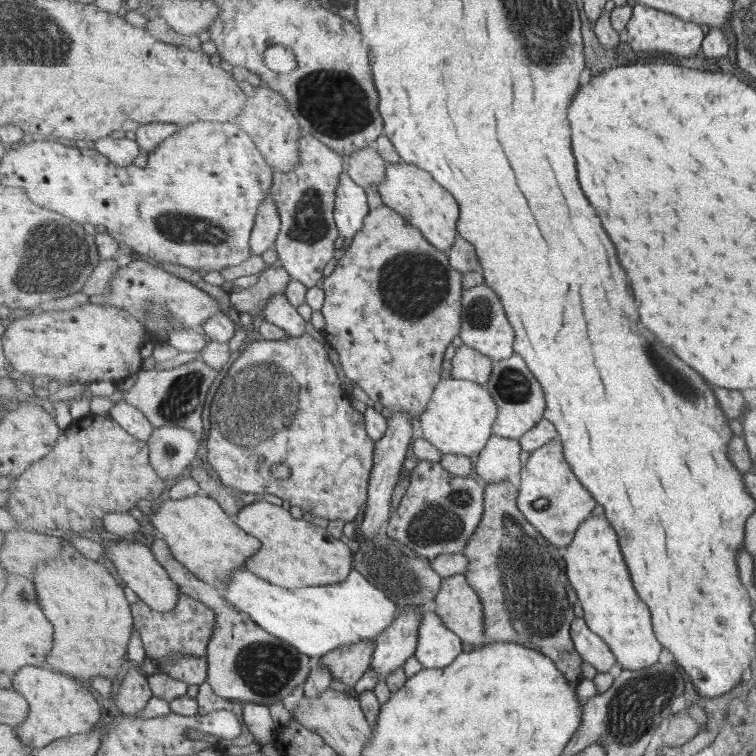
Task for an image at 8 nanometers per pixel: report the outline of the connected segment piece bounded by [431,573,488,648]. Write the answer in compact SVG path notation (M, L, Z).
M464 573L443 580L443 588L431 606L441 616L443 624L456 632L466 644L479 648L488 641L481 596L471 588Z

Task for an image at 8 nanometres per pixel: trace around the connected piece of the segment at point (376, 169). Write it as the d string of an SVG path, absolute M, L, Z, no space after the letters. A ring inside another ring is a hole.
M367 145L348 155L348 174L357 184L367 188L371 184L379 186L381 181L385 181L387 162L379 156L379 152L374 145Z

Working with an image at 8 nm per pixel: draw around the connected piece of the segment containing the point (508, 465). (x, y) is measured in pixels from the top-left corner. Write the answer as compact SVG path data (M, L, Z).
M493 435L474 459L476 477L484 484L517 480L522 472L520 443Z

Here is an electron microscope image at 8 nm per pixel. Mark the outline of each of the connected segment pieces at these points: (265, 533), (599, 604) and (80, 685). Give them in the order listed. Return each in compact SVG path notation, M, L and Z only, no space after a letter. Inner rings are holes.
M257 500L239 512L235 522L263 542L263 547L247 560L246 569L274 585L294 589L335 584L345 581L353 571L353 542L341 542L329 530L307 520L297 520L281 506Z
M605 516L589 517L580 526L573 544L565 548L565 562L569 582L583 604L589 628L605 640L629 672L657 664L663 646L654 631L649 606L639 598L633 586L615 528Z
M23 667L13 674L12 682L30 704L27 719L15 731L31 748L45 748L54 740L87 733L101 720L101 708L89 685L53 668Z

